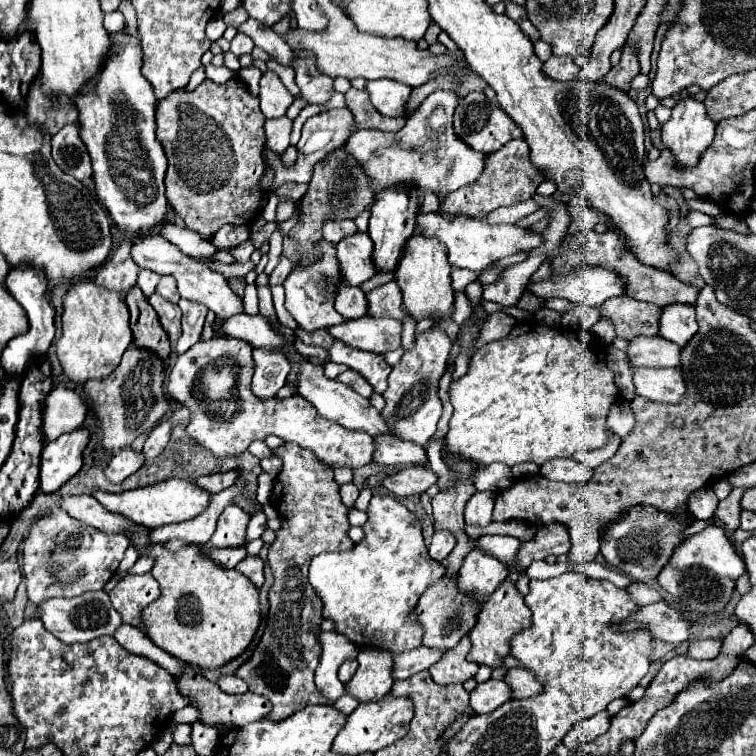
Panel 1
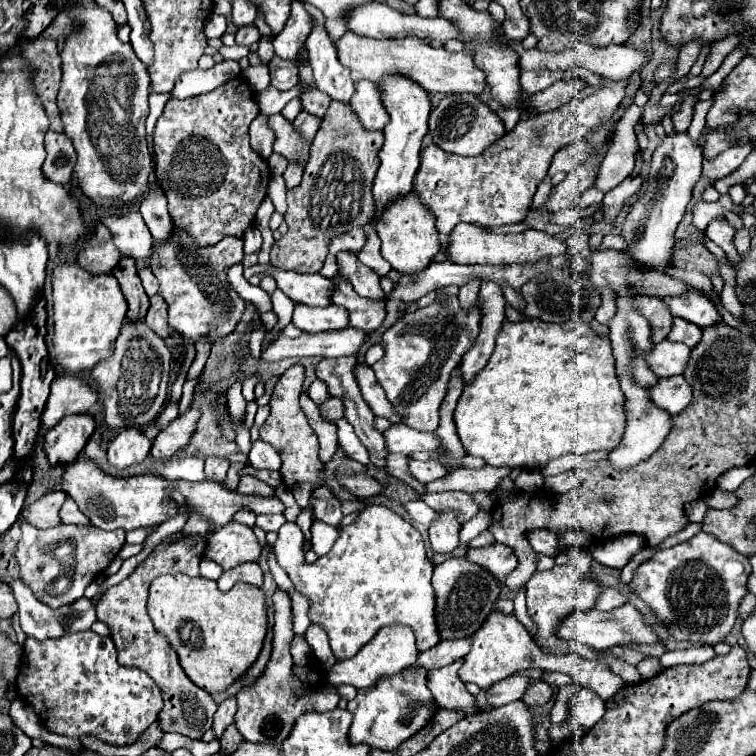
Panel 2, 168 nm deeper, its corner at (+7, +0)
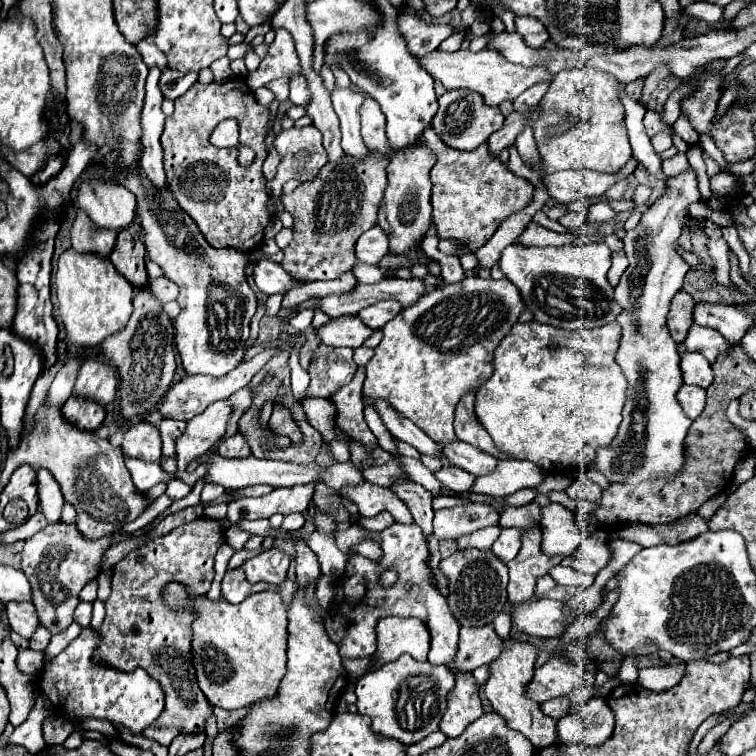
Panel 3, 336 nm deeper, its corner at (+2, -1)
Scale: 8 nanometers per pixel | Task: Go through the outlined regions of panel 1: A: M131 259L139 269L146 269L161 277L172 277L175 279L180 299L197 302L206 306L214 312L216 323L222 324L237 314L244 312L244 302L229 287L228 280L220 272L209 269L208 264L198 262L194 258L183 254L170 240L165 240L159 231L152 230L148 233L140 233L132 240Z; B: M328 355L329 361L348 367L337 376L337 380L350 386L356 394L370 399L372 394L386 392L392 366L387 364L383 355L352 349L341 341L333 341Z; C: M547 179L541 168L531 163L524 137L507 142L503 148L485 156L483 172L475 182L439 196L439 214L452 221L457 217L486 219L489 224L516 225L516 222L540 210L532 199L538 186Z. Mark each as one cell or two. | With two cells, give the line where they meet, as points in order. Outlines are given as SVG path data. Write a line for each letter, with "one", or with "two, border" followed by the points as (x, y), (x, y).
A: one
B: two, border (348, 369), (354, 369), (370, 385), (374, 393)
C: two, border (531, 199), (529, 198), (510, 206), (498, 207), (486, 218)

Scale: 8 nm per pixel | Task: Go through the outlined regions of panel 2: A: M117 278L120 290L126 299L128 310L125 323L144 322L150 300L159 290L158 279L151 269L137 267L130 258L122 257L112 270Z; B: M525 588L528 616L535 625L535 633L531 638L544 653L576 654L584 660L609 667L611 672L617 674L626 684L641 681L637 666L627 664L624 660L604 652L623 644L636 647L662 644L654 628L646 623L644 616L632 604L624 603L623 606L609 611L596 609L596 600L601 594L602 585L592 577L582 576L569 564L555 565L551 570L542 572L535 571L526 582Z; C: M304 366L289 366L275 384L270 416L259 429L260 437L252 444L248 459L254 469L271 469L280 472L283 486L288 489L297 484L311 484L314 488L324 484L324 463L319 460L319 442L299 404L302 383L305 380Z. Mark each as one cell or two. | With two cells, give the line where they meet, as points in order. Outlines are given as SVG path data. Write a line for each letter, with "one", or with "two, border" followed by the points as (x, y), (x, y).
A: two, border (138, 268), (136, 272), (139, 282), (149, 296)
B: two, border (595, 609), (569, 614), (556, 632), (565, 639), (580, 641), (603, 651)
C: two, border (258, 439), (265, 441), (277, 453), (280, 458), (279, 470)

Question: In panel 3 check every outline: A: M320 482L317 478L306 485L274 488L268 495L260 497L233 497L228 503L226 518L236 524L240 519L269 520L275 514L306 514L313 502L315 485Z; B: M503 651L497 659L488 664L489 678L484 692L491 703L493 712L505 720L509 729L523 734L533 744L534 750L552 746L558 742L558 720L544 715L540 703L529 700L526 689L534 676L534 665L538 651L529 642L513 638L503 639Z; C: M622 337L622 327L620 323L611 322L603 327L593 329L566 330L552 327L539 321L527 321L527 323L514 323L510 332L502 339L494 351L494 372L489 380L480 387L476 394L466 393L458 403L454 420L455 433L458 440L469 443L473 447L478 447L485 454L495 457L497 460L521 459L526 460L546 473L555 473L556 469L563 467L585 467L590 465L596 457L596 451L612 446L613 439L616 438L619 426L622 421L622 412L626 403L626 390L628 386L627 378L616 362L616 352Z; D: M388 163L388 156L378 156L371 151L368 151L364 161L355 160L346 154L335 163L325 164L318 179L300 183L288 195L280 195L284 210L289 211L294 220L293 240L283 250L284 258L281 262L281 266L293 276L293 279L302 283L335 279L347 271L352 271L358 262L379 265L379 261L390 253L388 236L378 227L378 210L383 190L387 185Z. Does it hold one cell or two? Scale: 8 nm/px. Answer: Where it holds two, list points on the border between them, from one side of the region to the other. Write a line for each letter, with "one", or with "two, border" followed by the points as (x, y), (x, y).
A: one
B: one
C: two, border (476, 394), (474, 398), (474, 413), (477, 421), (503, 453), (516, 457)
D: two, border (377, 224), (369, 228), (354, 244), (353, 250), (358, 261)

